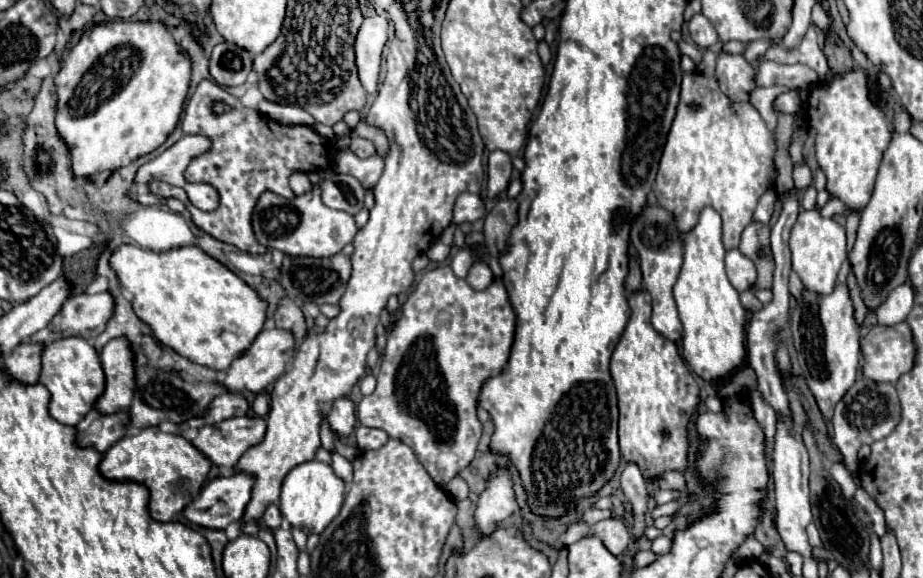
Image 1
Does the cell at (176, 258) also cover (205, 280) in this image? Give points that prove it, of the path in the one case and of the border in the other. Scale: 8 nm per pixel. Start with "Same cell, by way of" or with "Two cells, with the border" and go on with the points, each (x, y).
Same cell, by way of (192, 268)

